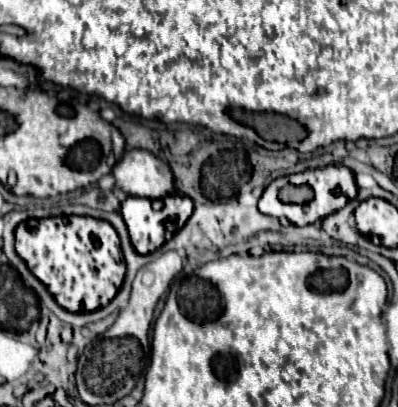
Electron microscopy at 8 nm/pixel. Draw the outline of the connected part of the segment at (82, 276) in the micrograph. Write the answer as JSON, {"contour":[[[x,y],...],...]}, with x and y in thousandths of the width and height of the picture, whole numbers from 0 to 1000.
{"contour":[[[226,531],[65,541],[40,560],[40,619],[171,767],[236,767],[266,752],[302,713],[317,668],[302,585],[286,555]]]}

